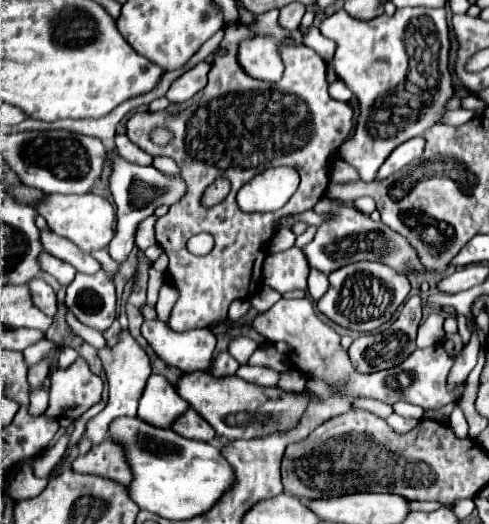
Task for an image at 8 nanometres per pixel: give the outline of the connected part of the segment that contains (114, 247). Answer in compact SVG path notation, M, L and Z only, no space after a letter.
M121 157L115 159L109 183L111 183L109 187L113 193L115 205L117 205L117 219L115 219L117 225L115 225L115 237L109 243L109 255L121 263L127 259L127 255L135 247L135 233L139 229L139 223L143 219L147 219L149 215L153 215L159 205L171 205L171 203L177 203L179 199L183 199L187 193L187 185L179 173L165 175L159 169L155 169L153 165L149 165L149 167L133 165Z

